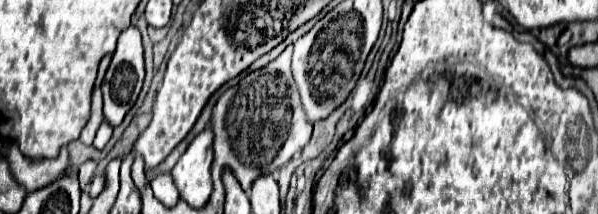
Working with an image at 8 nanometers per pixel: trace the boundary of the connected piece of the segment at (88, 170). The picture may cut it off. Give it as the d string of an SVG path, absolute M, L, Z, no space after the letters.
M89 160L89 162L85 162L85 164L79 166L77 176L79 176L79 186L81 186L81 190L85 190L85 188L89 186L89 182L91 182L91 178L93 178L95 166L97 166L97 164L95 164L93 160Z

